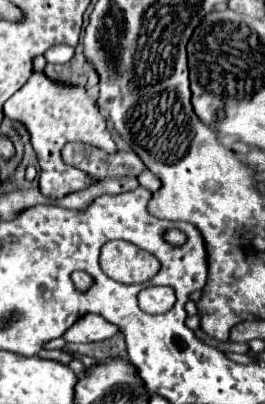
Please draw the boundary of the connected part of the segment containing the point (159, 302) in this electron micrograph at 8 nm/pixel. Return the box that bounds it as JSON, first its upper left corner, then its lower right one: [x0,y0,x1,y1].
[138,286,174,314]

